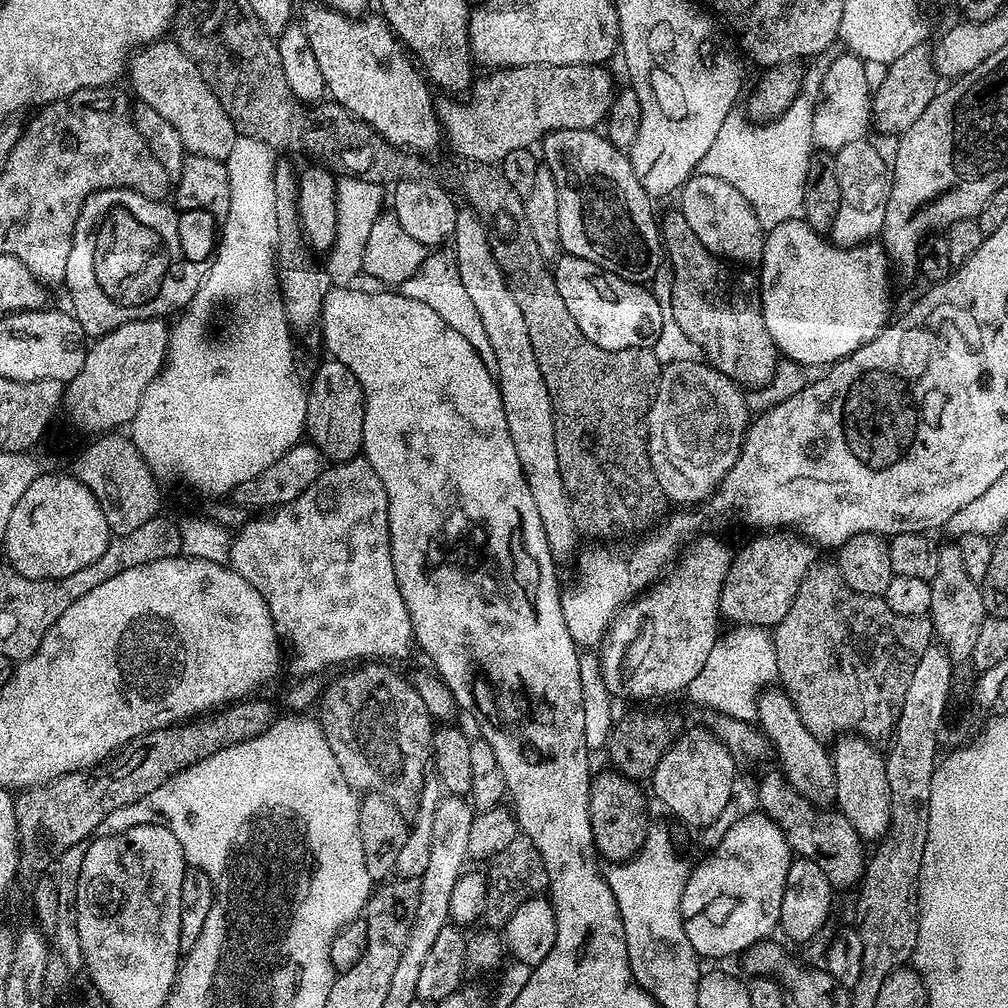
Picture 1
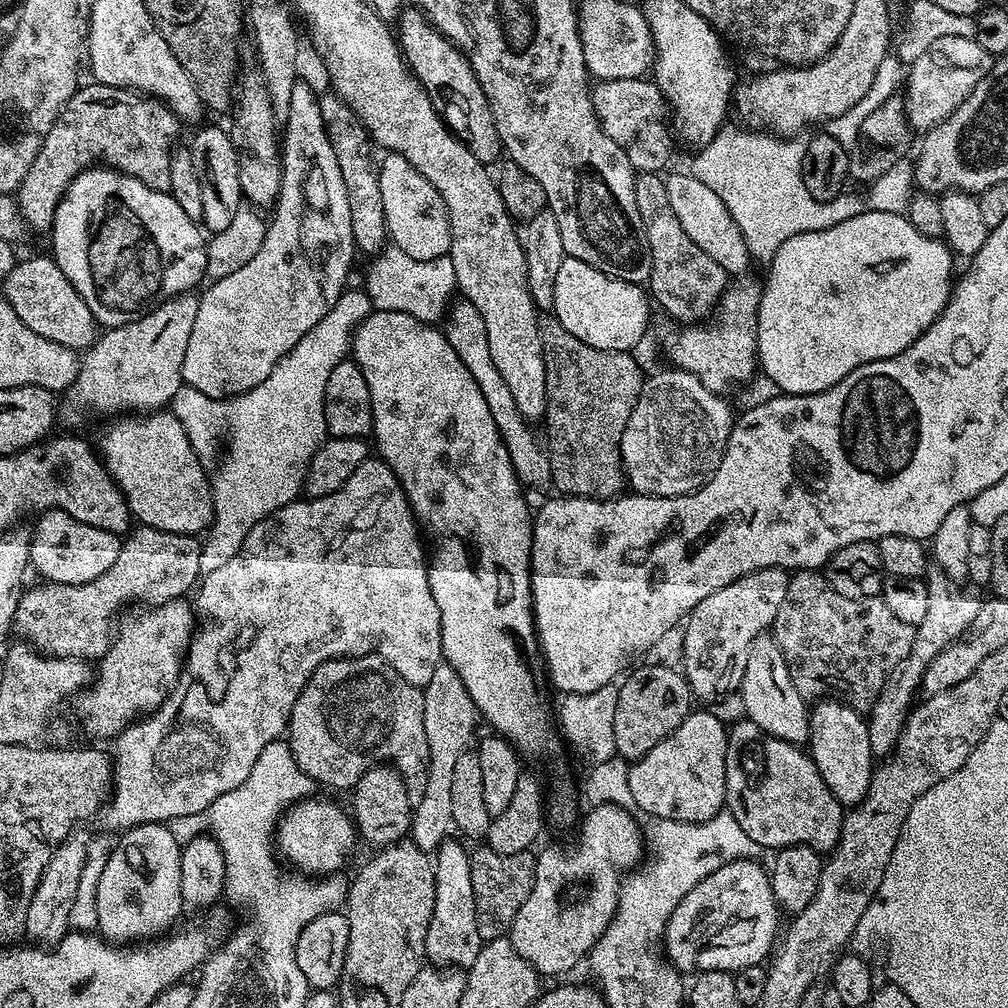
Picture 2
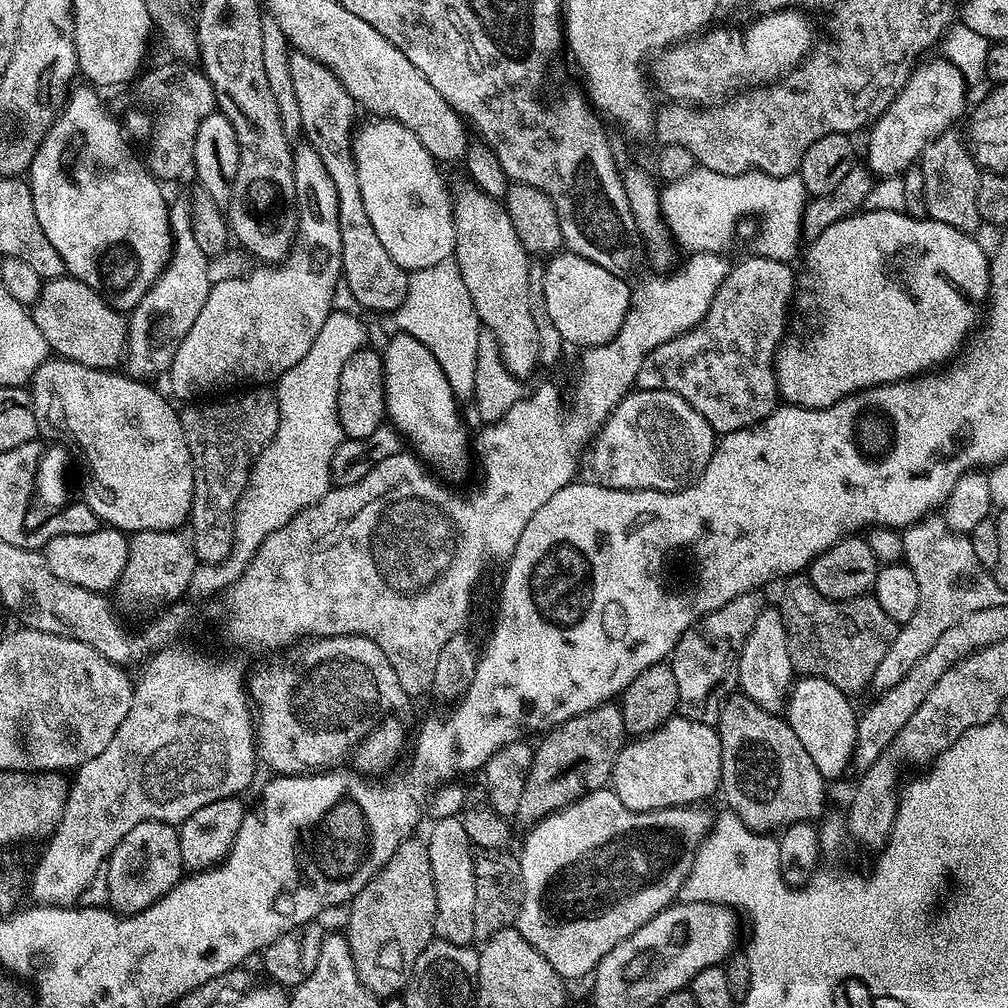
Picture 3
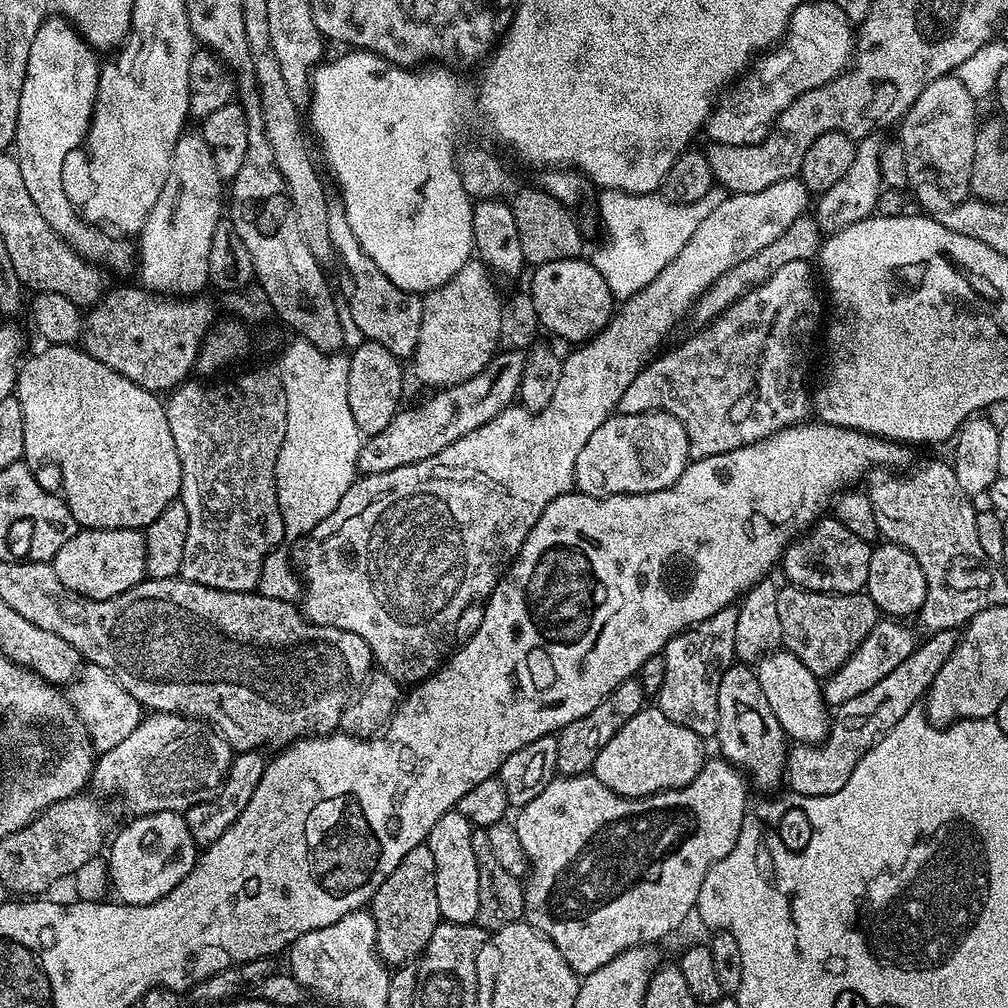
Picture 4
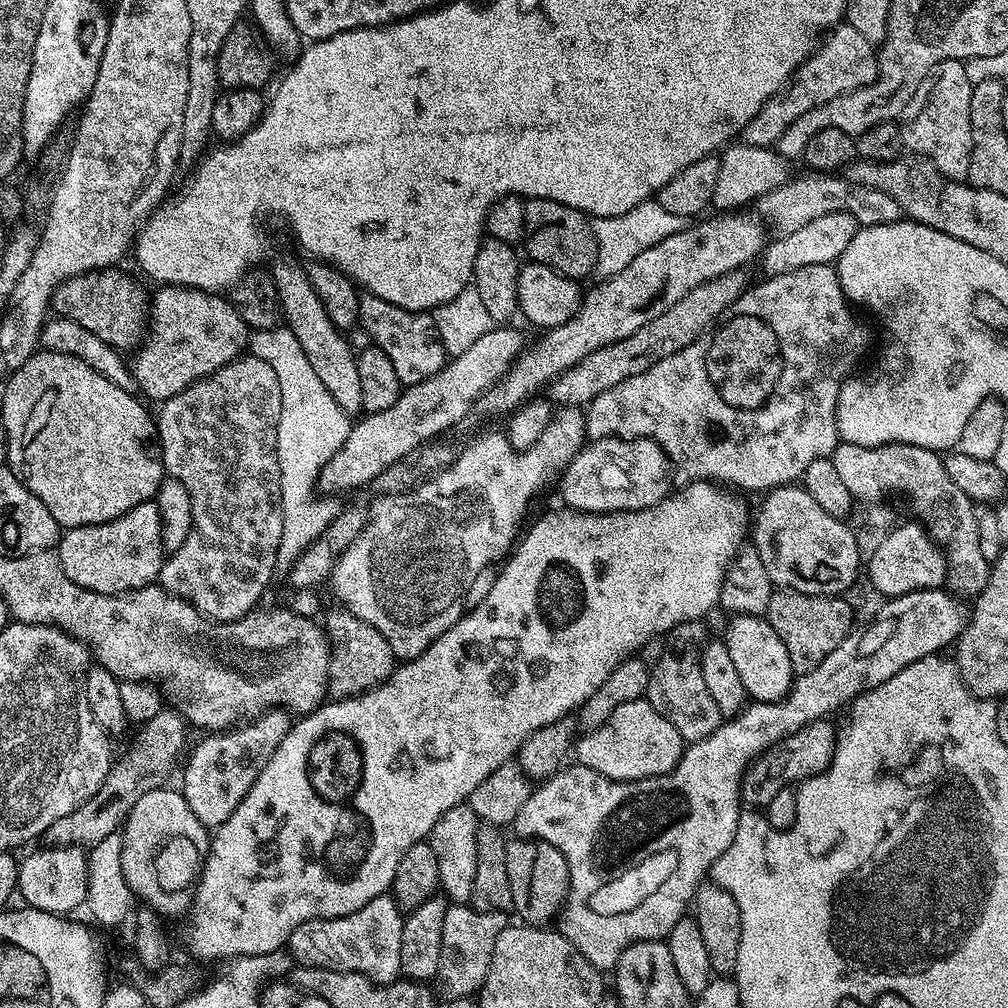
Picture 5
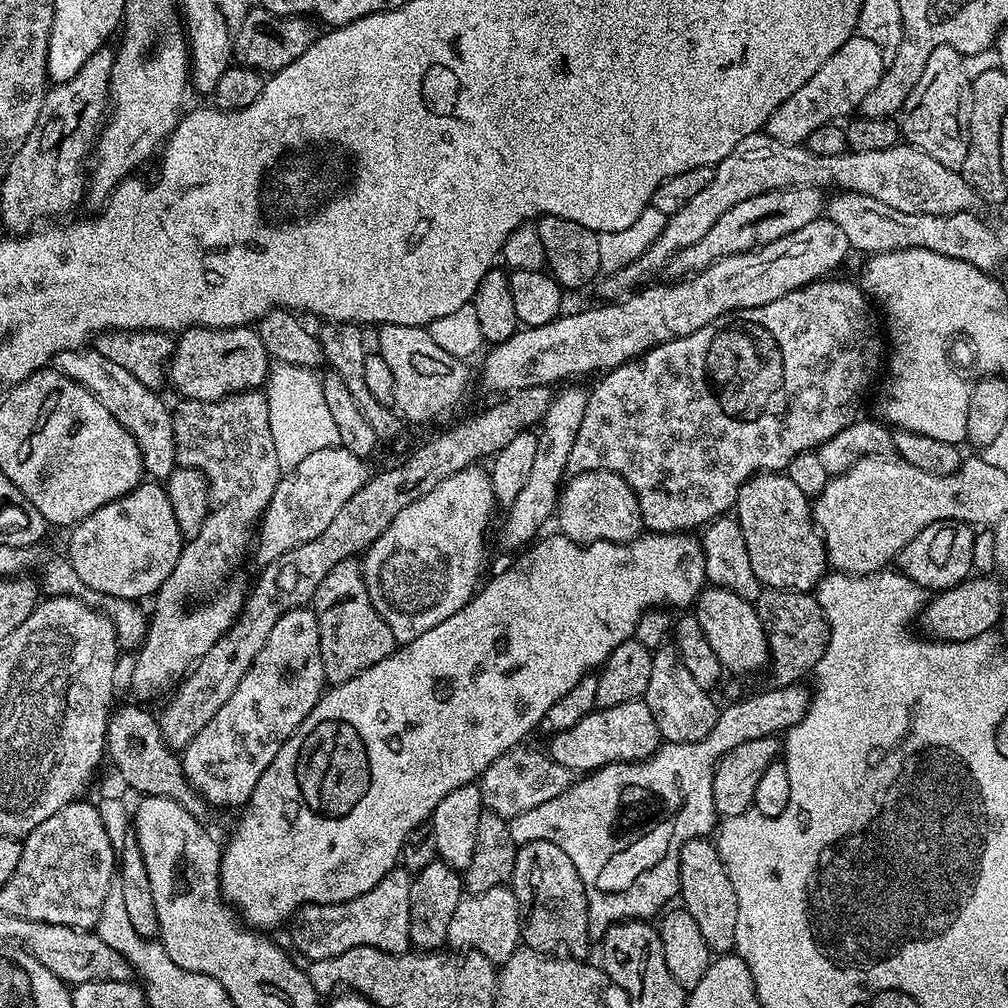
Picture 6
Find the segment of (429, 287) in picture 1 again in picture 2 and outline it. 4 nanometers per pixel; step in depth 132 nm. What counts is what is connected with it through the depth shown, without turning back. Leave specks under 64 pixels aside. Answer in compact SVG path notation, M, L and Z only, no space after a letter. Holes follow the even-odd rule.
M456 298L451 301L450 307L442 321L444 337L454 346L454 354L462 358L466 370L474 376L478 390L482 390L482 398L486 398L486 407L494 418L494 426L498 426L500 440L510 454L512 469L516 472L516 479L521 485L532 488L548 488L552 482L552 471L548 461L547 451L536 445L536 436L531 432L529 421L518 410L514 398L510 394L510 386L502 382L502 374L498 374L498 366L494 366L494 358L490 358L490 342L486 339L486 322L482 322L482 314L466 299Z

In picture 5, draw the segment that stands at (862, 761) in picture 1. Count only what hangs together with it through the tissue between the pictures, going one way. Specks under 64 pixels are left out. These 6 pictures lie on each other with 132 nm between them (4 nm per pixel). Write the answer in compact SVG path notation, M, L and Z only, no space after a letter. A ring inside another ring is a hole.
M732 616L729 621L722 639L739 677L742 678L745 693L756 702L779 702L792 687L794 679L790 654L786 654L782 638L774 634L767 619L758 616Z

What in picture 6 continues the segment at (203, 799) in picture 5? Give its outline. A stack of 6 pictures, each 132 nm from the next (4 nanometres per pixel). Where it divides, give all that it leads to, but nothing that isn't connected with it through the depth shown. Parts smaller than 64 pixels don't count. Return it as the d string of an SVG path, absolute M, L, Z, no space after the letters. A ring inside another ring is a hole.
M305 606L282 614L250 670L234 694L226 698L226 706L182 750L184 773L193 790L211 807L243 809L258 786L258 778L274 762L284 741L314 710L325 688L315 611Z

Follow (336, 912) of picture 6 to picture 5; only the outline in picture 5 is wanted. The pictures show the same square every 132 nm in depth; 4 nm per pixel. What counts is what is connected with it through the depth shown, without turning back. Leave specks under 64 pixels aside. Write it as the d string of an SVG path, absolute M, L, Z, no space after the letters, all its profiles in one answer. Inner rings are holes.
M385 894L345 916L302 922L302 926L290 934L286 948L296 964L322 966L326 970L339 972L357 972L369 976L375 984L388 984L402 976L403 925L404 916L396 897Z

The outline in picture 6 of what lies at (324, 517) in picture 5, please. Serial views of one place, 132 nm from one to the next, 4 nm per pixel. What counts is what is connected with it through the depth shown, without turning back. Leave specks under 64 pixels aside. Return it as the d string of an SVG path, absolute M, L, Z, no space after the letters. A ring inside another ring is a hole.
M276 362L269 367L266 381L266 395L270 406L270 434L274 434L274 450L278 450L278 462L281 469L291 470L306 458L306 454L314 454L314 450L337 447L340 435L338 426L334 426L334 418L326 406L326 398L322 398L321 377L310 368L297 364Z

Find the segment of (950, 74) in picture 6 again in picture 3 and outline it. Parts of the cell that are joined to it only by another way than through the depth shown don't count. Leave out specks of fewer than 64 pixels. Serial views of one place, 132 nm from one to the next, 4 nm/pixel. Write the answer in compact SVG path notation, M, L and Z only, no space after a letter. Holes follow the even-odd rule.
M949 130L943 132L942 135L936 136L930 143L924 148L924 152L920 155L918 161L918 169L920 168L920 176L924 179L924 208L931 219L937 220L938 222L946 222L946 226L954 226L954 230L962 230L963 232L972 234L977 230L976 227L981 227L982 221L978 214L978 182L980 181L981 169L978 167L976 160L972 156L972 153L968 151L968 146L963 135L960 136L956 133L956 130Z

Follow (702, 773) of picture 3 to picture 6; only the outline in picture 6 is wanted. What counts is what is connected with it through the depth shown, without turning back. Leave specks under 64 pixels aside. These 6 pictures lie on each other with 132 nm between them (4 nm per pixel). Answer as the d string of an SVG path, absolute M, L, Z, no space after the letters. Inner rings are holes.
M643 699L627 700L613 708L592 712L578 726L562 730L551 737L550 755L554 762L571 768L573 773L587 774L603 768L605 764L631 764L656 755L662 743L656 715L648 709Z

